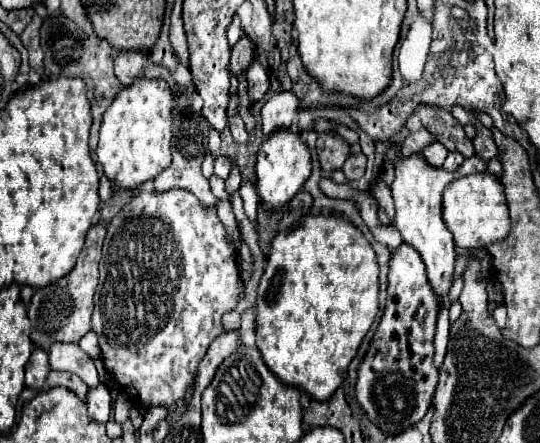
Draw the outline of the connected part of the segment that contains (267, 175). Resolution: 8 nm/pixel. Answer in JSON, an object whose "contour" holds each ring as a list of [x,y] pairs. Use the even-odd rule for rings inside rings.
{"contour":[[[291,129],[273,131],[259,147],[257,153],[257,193],[267,209],[281,207],[289,203],[289,199],[303,187],[303,183],[311,175],[311,151],[299,133]]]}

